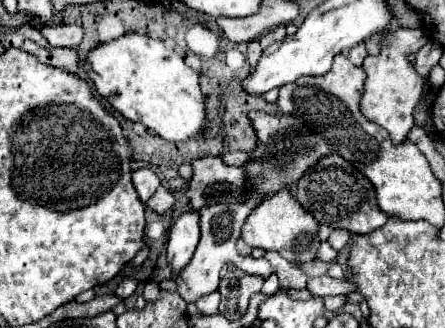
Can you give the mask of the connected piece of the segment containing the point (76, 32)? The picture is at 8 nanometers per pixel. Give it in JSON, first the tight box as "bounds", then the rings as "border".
{"bounds":[40,24,82,48],"border":[[[52,24],[40,30],[42,36],[52,44],[60,48],[78,48],[82,40],[82,26],[76,24]]]}

